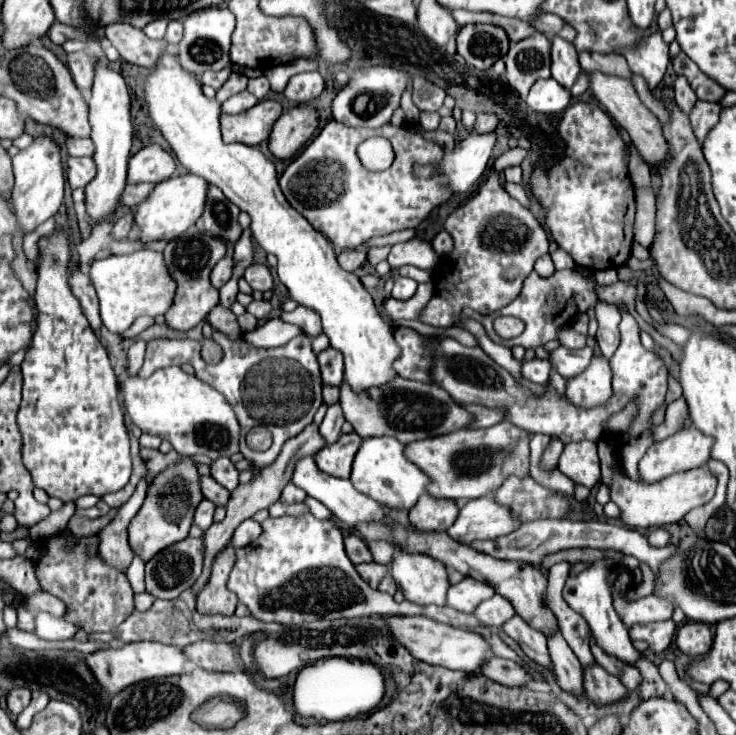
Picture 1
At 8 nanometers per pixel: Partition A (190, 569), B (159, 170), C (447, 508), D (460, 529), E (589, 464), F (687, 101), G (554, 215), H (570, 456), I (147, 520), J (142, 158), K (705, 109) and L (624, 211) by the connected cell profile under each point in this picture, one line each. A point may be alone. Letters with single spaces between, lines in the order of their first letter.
A
B J
C
D
E H
F
G L
I
K

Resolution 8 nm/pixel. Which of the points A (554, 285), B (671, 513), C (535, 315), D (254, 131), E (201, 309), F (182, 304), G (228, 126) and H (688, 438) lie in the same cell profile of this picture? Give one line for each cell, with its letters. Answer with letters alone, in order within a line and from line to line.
A C
B
D G
E F
H

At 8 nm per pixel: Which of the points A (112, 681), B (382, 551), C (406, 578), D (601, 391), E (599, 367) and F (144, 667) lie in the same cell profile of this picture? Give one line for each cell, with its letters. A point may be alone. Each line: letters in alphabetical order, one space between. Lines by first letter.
A F
B
C
D E

